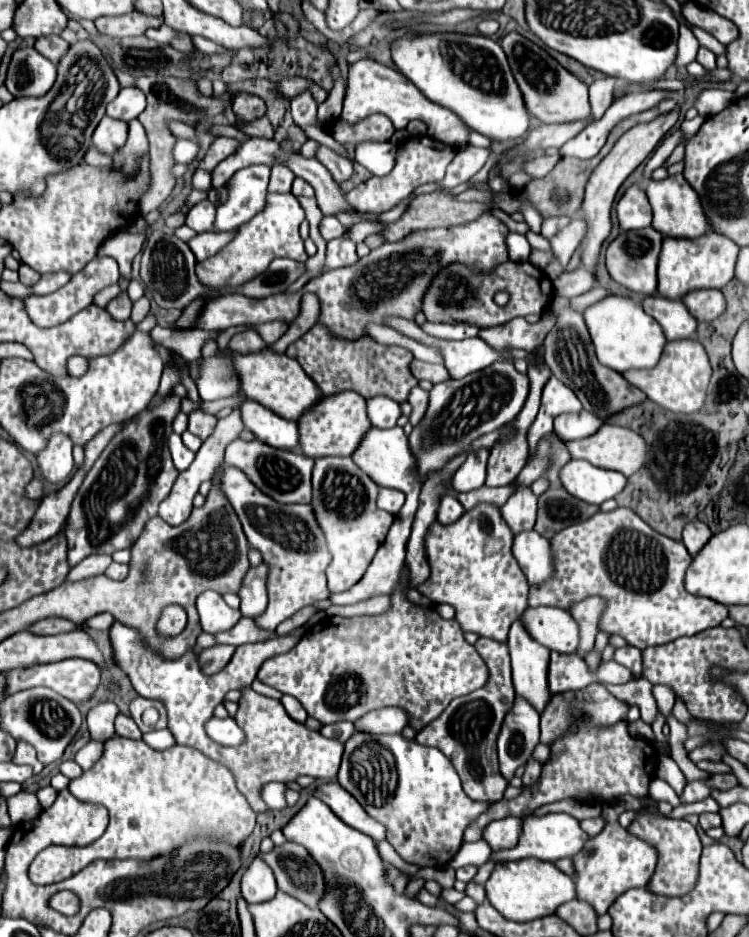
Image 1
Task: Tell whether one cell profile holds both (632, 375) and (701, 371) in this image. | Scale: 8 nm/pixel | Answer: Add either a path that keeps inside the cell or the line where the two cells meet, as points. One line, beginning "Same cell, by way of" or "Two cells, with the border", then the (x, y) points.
Same cell, by way of (675, 372)

